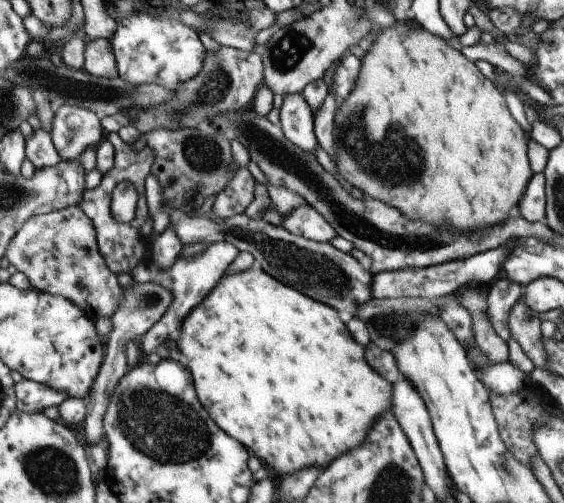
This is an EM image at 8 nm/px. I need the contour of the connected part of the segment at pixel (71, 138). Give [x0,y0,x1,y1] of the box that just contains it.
[51,104,106,160]

